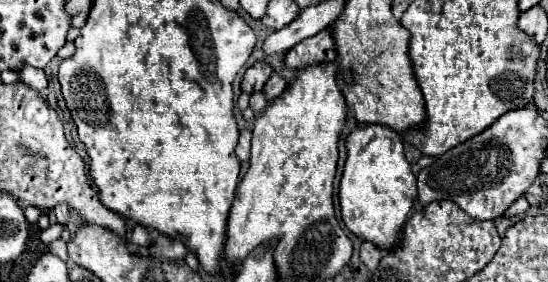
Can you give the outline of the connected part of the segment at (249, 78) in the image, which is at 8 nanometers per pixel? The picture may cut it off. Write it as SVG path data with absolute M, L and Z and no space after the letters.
M266 61L254 63L254 65L244 73L242 91L244 91L244 93L262 91L262 87L264 87L264 83L268 81L270 73L272 73L272 65L270 65L270 63L266 63Z

